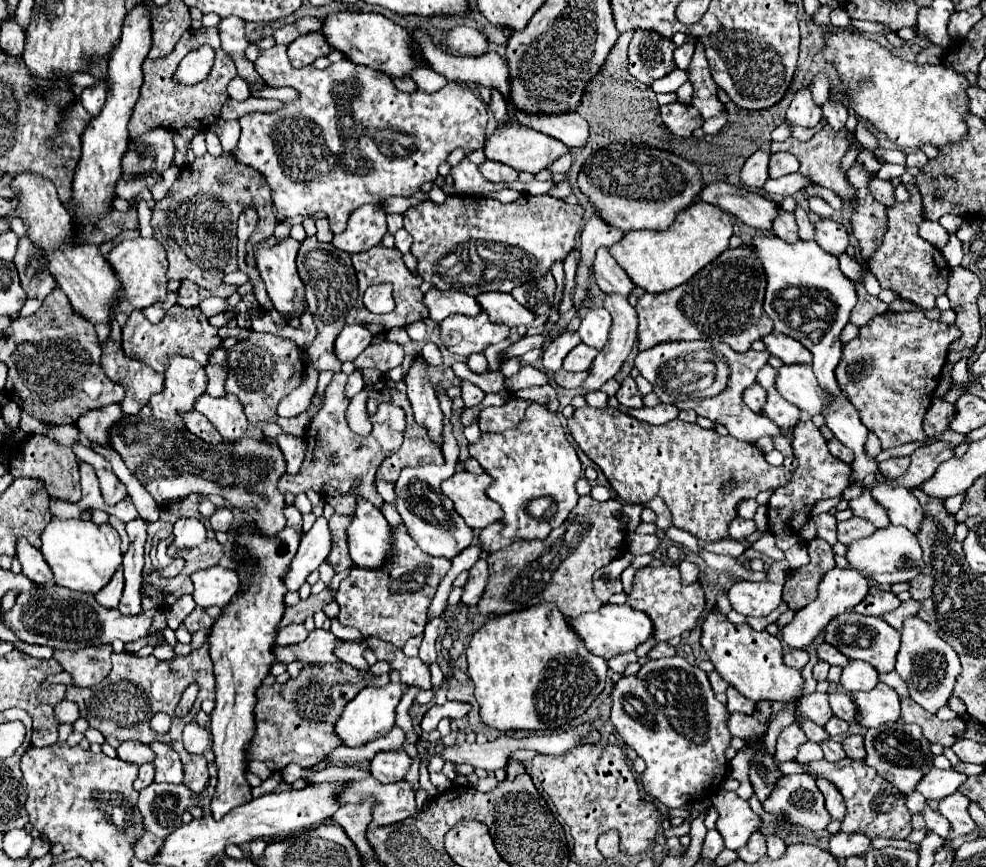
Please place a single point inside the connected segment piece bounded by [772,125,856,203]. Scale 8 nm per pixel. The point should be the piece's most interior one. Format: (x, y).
(820, 158)

